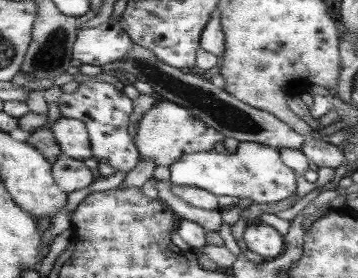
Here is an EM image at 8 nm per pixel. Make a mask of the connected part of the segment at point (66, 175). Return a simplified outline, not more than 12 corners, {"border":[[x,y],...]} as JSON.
{"border":[[65,154],[54,164],[67,192],[89,188],[95,172],[84,160]]}

